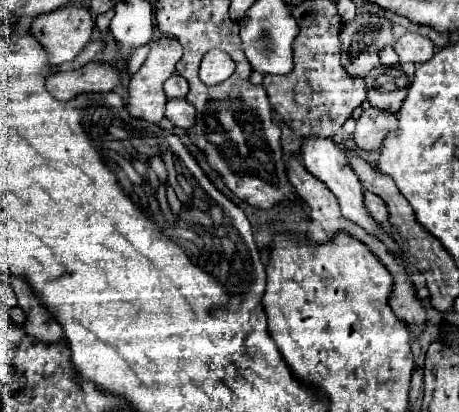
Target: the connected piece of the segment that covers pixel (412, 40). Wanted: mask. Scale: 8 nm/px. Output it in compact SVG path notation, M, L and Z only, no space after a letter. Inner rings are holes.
M404 34L396 44L394 44L396 54L400 56L400 62L414 62L414 64L424 64L434 56L434 44L420 36L420 34Z

